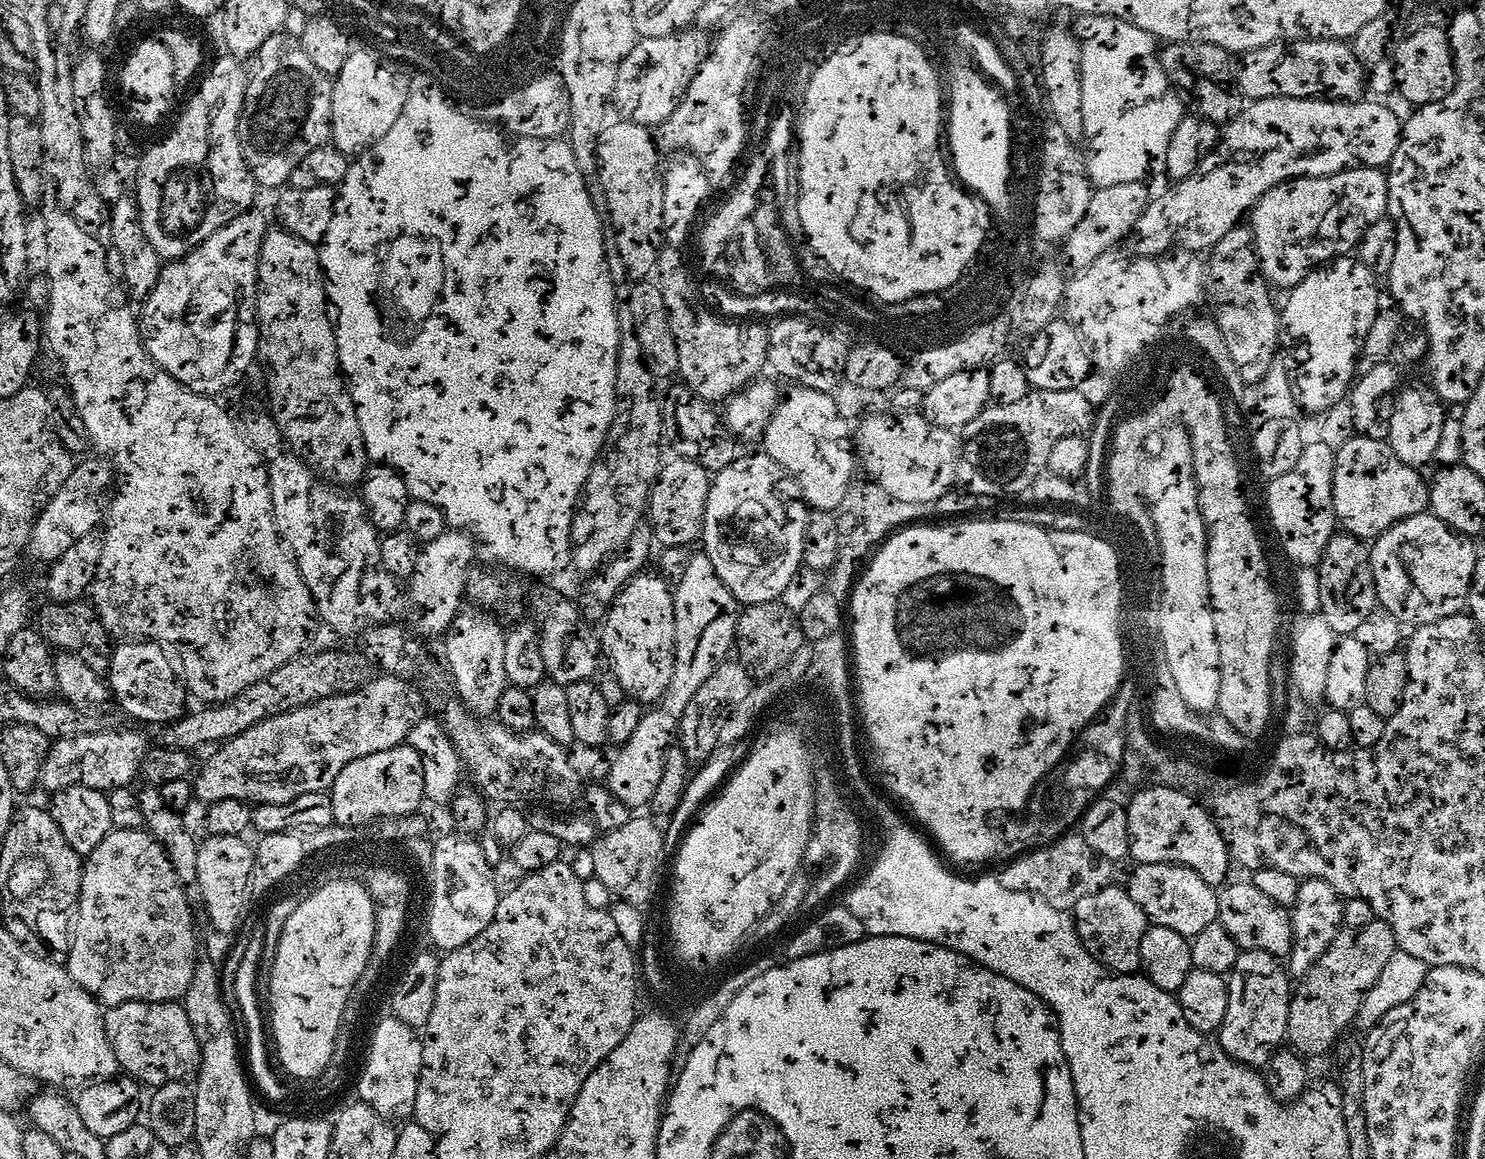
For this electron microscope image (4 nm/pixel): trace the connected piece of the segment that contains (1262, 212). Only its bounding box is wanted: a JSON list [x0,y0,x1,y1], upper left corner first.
[1250,168,1388,290]

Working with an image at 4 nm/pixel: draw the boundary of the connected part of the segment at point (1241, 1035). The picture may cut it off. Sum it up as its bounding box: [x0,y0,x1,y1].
[1218,950,1294,1069]

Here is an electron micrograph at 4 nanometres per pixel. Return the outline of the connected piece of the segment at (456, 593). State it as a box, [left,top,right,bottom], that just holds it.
[406,530,478,636]

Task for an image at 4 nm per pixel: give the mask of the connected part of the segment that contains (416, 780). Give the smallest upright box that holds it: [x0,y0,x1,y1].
[330,742,425,826]

